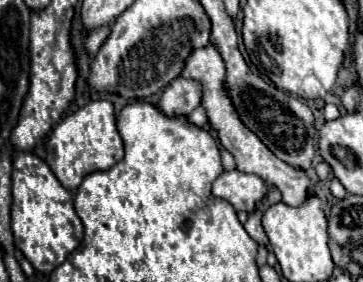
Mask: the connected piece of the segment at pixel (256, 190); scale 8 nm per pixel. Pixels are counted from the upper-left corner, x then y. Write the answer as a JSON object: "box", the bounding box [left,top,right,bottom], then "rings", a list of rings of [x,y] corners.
{"box":[213,170,269,212],"rings":[[[239,170],[223,172],[215,182],[213,182],[213,194],[217,198],[227,200],[237,212],[253,212],[255,206],[267,196],[269,186],[263,178],[255,174],[245,174]]]}

